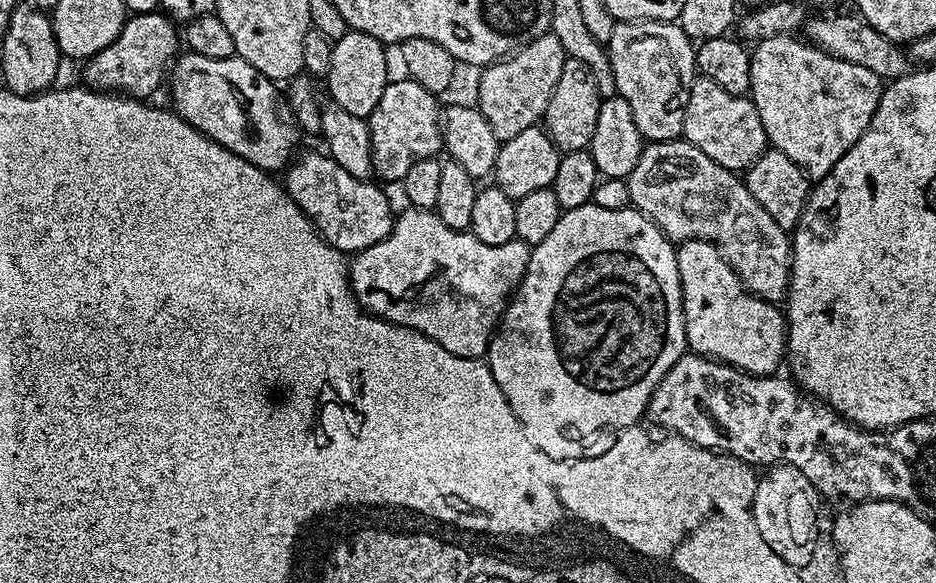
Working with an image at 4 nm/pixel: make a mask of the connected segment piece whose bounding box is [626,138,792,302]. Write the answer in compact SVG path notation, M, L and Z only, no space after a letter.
M681 138L679 140L658 140L645 143L638 158L638 166L626 177L628 204L654 222L658 230L673 242L686 240L708 240L715 244L732 267L734 274L743 282L745 289L753 296L769 302L780 302L788 295L788 279L792 277L792 242L789 233L762 206L754 194L750 194L747 183L737 173L718 166L702 150Z

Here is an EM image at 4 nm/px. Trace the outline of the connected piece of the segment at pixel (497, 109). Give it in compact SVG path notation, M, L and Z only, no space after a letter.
M549 30L542 36L531 37L511 56L497 60L481 71L484 73L476 84L474 104L486 122L490 122L490 130L494 130L497 140L503 142L515 138L522 130L537 127L543 121L554 86L558 86L558 78L562 78L565 59L562 42L558 42Z

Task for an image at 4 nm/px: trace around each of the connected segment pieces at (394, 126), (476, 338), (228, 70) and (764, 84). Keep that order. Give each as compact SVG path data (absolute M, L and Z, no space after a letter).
M407 78L393 79L382 90L378 106L367 117L372 143L372 170L381 181L403 181L406 170L423 160L431 160L444 147L442 108L436 105L437 97Z
M411 206L405 209L401 216L399 213L393 219L392 233L385 240L351 257L348 284L356 301L365 312L379 316L381 320L426 334L429 342L452 356L461 356L464 360L476 360L480 356L481 359L487 353L492 333L496 331L512 293L524 276L529 245L515 239L502 242L502 246L486 246L486 242L478 242L471 231L459 232L446 226L435 211Z
M185 51L171 65L166 88L172 91L171 107L176 115L226 150L238 154L238 158L269 174L275 173L275 168L283 169L293 159L296 143L302 140L287 95L276 89L277 81L254 70L241 56L206 58Z
M792 34L774 36L751 49L750 99L762 118L769 145L817 181L870 126L878 110L882 81L874 70L834 58L815 44L796 38Z

